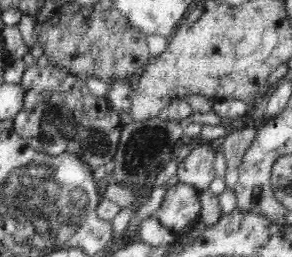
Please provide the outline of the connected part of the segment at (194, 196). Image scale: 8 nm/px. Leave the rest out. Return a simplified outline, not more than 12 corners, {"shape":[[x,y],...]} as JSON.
{"shape":[[178,181],[154,214],[175,235],[200,220],[199,192]]}

